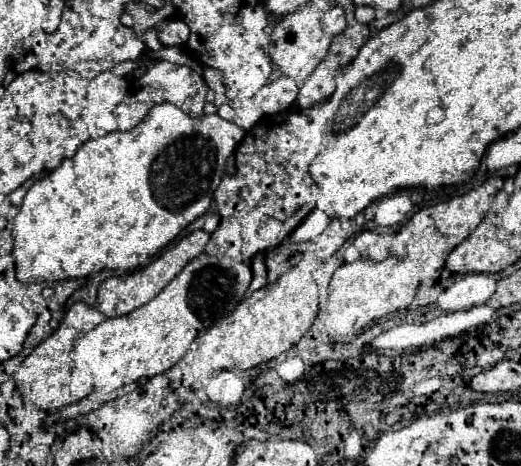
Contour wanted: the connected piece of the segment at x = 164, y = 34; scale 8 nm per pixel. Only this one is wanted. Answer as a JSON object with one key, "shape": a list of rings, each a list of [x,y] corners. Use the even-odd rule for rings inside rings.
{"shape":[[[170,19],[158,33],[158,41],[166,47],[178,47],[188,39],[188,25],[180,19]]]}

